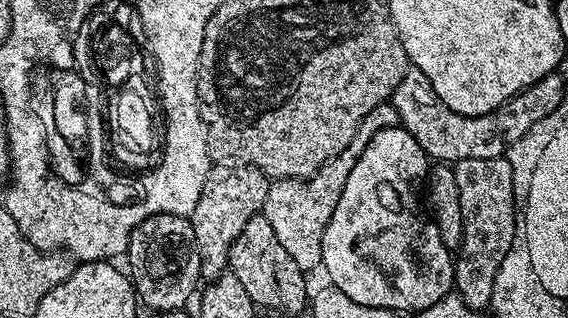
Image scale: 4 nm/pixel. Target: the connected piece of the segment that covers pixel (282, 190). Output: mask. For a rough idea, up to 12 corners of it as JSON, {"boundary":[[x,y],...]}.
{"boundary":[[393,102],[364,117],[348,149],[306,179],[271,182],[261,214],[302,272],[322,267],[348,173]]}

